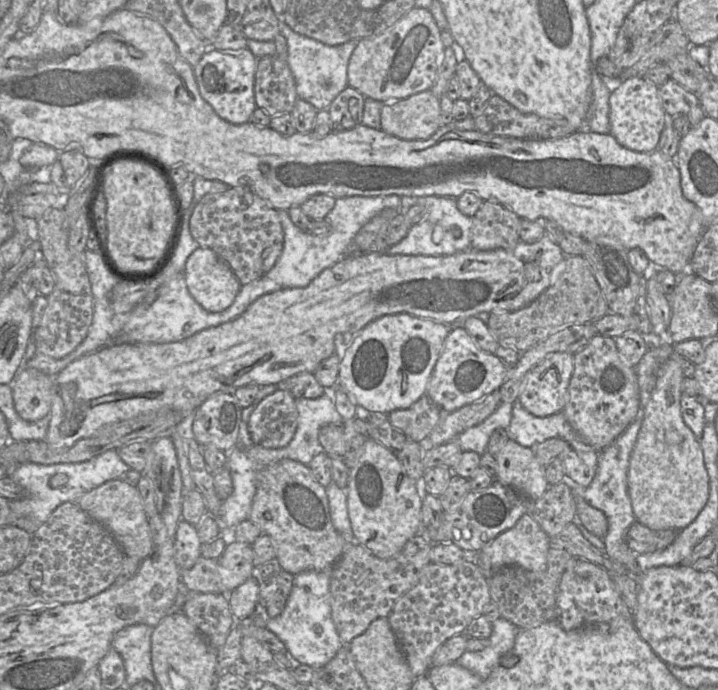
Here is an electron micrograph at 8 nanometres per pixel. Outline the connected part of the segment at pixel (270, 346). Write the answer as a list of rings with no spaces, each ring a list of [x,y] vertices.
[[[546,230],[537,241],[519,241],[513,249],[480,251],[470,247],[451,255],[437,256],[386,253],[344,256],[324,269],[307,286],[264,294],[239,317],[182,341],[109,345],[73,361],[53,377],[51,420],[45,441],[55,449],[68,449],[79,440],[92,437],[107,424],[162,410],[177,411],[183,421],[174,428],[170,437],[176,450],[184,496],[195,488],[187,452],[191,416],[210,396],[233,393],[248,384],[278,384],[301,372],[314,373],[320,362],[334,353],[341,360],[354,336],[370,322],[385,315],[407,313],[457,325],[479,312],[518,310],[531,303],[552,283],[555,266],[566,256]]]

